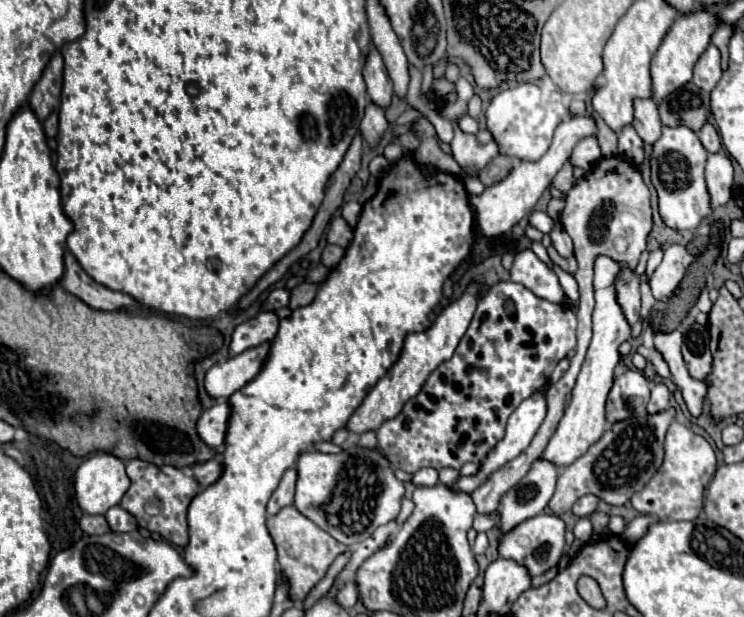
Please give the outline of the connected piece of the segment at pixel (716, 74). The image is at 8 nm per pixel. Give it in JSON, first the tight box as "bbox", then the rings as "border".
{"bbox":[694,45,722,91],"border":[[[708,45],[708,49],[700,55],[700,59],[694,65],[694,85],[698,85],[702,91],[712,91],[716,87],[716,83],[722,77],[722,69],[720,69],[720,51],[716,49],[716,45]]]}

